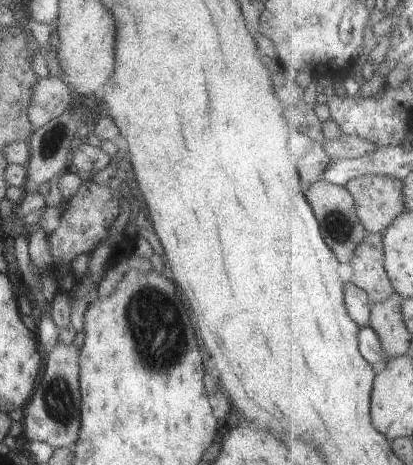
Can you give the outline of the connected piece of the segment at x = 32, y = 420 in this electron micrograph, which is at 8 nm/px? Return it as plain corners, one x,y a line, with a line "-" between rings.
55,342
52,349
43,353
43,368
33,393
22,410
22,432
30,442
45,442
52,448
72,447
78,437
80,412
80,387
78,382
78,351
73,343

